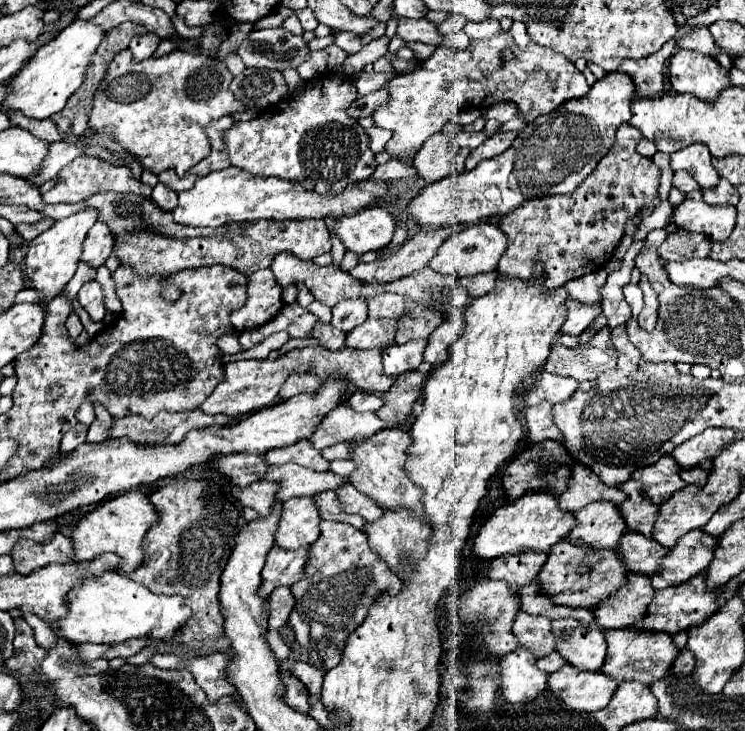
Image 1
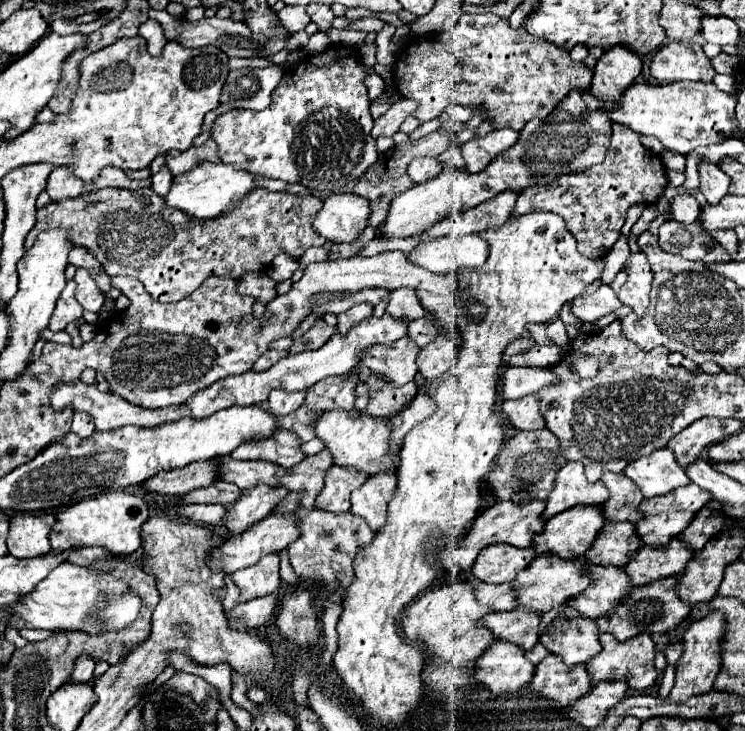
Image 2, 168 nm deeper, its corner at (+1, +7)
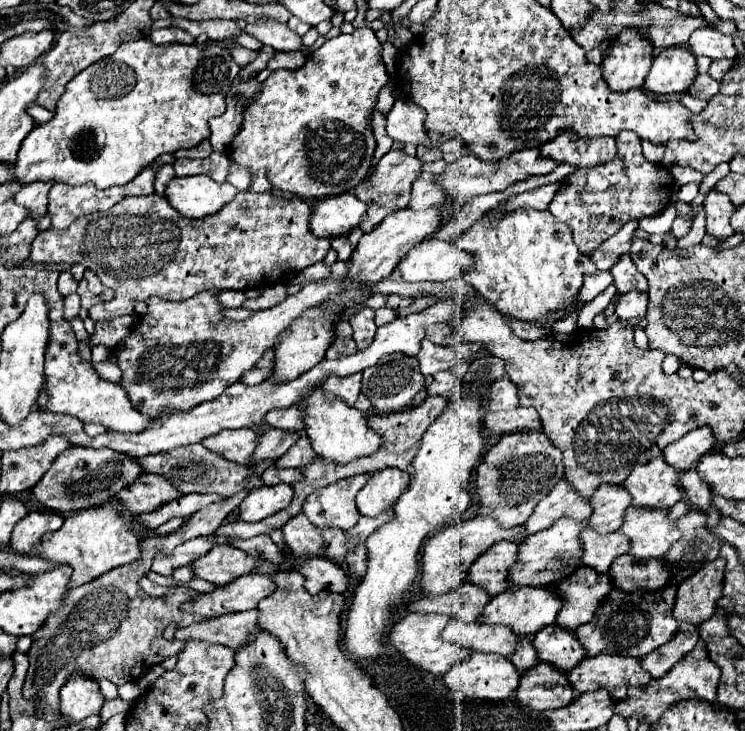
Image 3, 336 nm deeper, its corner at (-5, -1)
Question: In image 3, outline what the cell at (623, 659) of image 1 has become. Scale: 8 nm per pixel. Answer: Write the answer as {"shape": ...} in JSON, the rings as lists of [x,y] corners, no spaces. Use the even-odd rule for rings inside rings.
{"shape":[[[610,654],[584,658],[580,666],[568,670],[566,678],[578,694],[604,688],[614,700],[624,700],[628,686],[646,686],[650,682],[650,674],[642,670],[638,658]]]}

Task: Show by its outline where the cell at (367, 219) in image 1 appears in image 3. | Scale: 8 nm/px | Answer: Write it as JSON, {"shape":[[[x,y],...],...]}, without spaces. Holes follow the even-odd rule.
{"shape":[[[338,194],[336,198],[322,198],[312,206],[310,228],[320,238],[336,238],[348,234],[358,226],[366,206],[354,194]]]}

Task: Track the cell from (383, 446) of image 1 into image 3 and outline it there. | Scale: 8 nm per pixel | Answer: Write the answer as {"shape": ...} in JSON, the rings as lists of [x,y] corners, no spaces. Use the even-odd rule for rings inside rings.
{"shape":[[[316,386],[316,390],[312,390],[308,398],[304,398],[304,402],[300,402],[300,408],[314,452],[330,462],[348,464],[356,458],[370,456],[382,444],[380,436],[368,428],[366,416],[360,410],[348,406],[346,402],[340,402],[340,398],[332,398],[332,394],[324,394],[322,386]]]}

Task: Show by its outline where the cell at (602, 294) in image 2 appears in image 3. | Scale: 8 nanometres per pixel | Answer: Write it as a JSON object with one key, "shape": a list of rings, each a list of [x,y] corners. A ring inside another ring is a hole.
{"shape":[[[632,290],[632,292],[620,296],[618,306],[616,306],[616,314],[622,320],[642,318],[642,316],[646,316],[646,308],[648,308],[648,294],[640,292],[640,290]]]}

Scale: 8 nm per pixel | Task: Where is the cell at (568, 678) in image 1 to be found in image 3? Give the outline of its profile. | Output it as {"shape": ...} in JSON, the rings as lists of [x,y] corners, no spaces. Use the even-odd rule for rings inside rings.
{"shape":[[[540,662],[532,670],[524,670],[520,686],[516,688],[516,700],[530,710],[554,710],[568,706],[576,698],[576,692],[568,684],[566,676],[554,666]]]}

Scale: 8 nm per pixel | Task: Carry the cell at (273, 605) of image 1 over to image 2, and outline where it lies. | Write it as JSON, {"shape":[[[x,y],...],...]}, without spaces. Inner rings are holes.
{"shape":[[[270,594],[270,596],[262,596],[262,598],[254,598],[250,602],[238,604],[228,616],[230,618],[244,618],[250,628],[258,628],[272,618],[276,606],[278,606],[278,596]]]}

